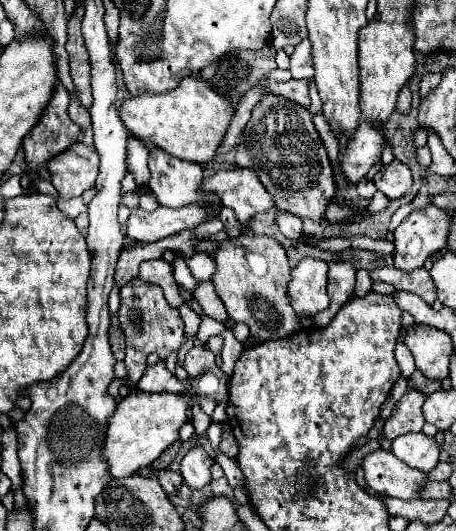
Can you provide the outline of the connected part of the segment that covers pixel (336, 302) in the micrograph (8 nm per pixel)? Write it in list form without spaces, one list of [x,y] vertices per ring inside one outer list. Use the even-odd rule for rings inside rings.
[[[346,261],[328,263],[330,307],[324,309],[322,313],[314,315],[316,327],[326,327],[334,319],[334,315],[342,309],[342,305],[350,301],[352,291],[354,291],[354,281],[356,281],[356,269],[350,263],[346,263]]]

